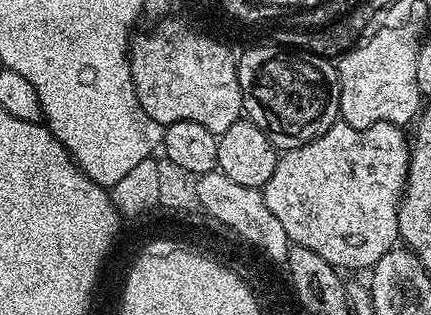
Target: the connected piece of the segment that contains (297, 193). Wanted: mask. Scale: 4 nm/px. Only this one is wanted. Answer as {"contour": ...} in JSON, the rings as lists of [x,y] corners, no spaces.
{"contour":[[[336,123],[317,139],[300,149],[286,150],[276,160],[269,183],[262,187],[262,195],[269,211],[277,215],[285,227],[288,242],[317,251],[325,263],[334,269],[370,270],[389,250],[396,248],[399,235],[399,200],[407,188],[407,172],[411,162],[409,137],[393,123],[373,123],[373,127],[358,129]]]}

